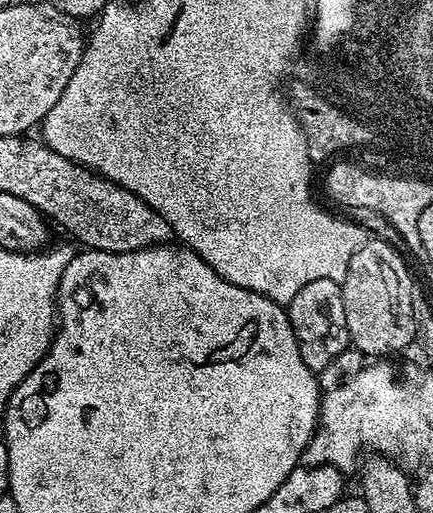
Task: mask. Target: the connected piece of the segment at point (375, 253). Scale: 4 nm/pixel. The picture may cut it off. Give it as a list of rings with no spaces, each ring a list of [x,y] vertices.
[[[372,237],[353,252],[349,272],[345,272],[342,281],[350,345],[364,356],[372,354],[370,357],[375,360],[395,356],[391,354],[405,349],[407,345],[410,347],[415,341],[415,286],[399,253],[390,243]]]

